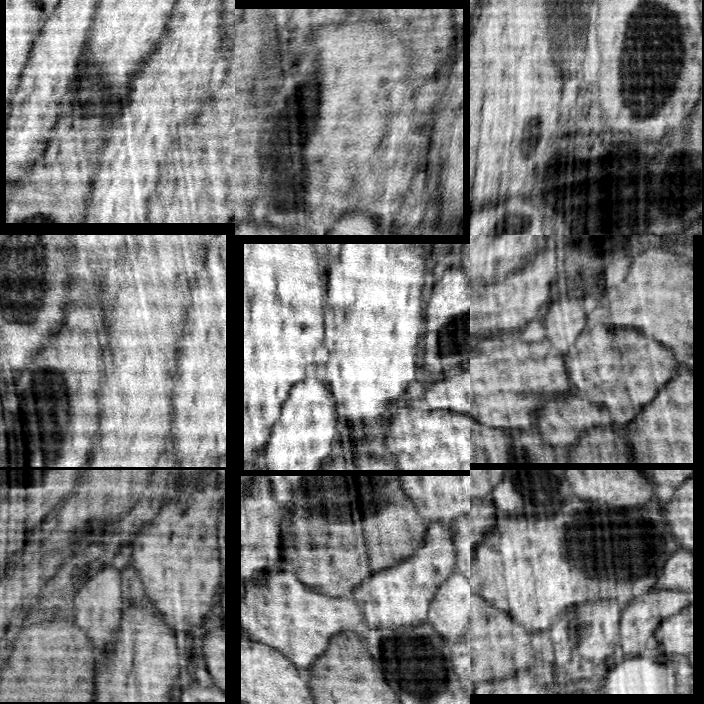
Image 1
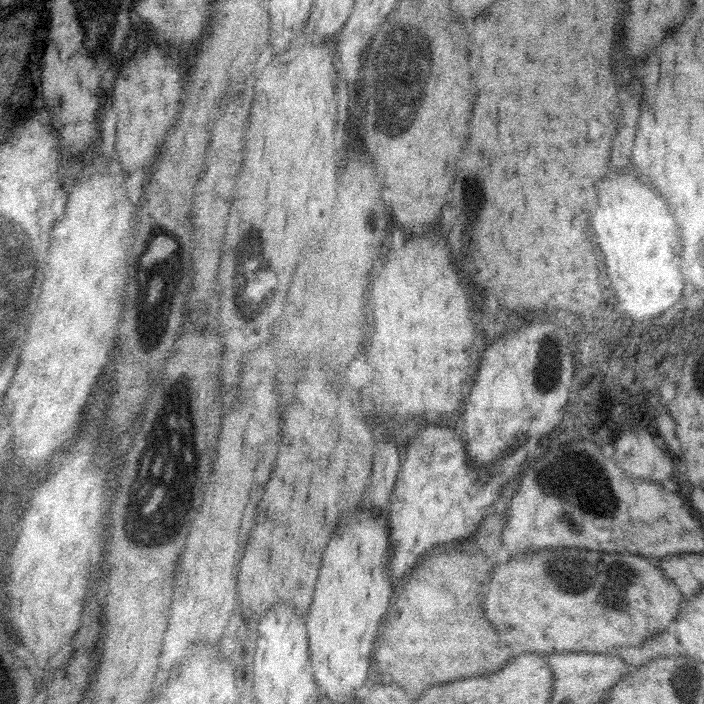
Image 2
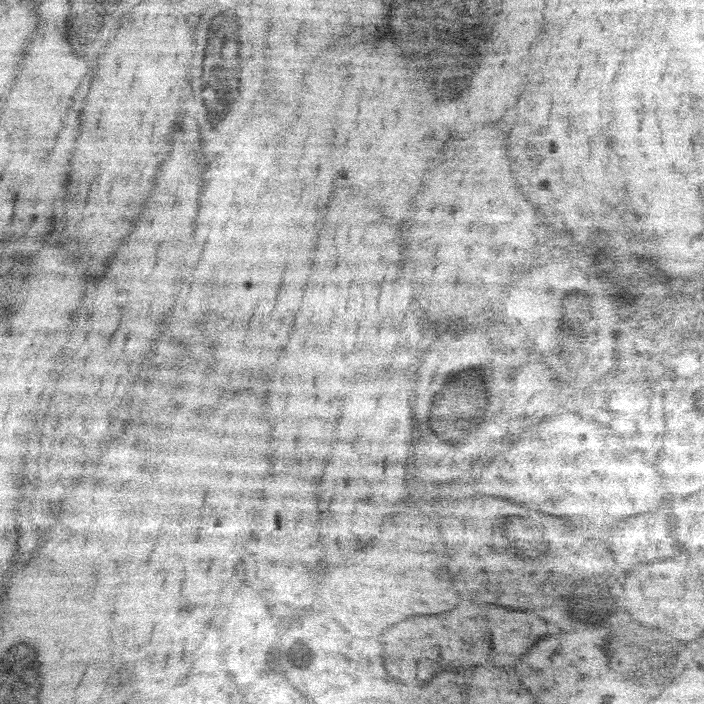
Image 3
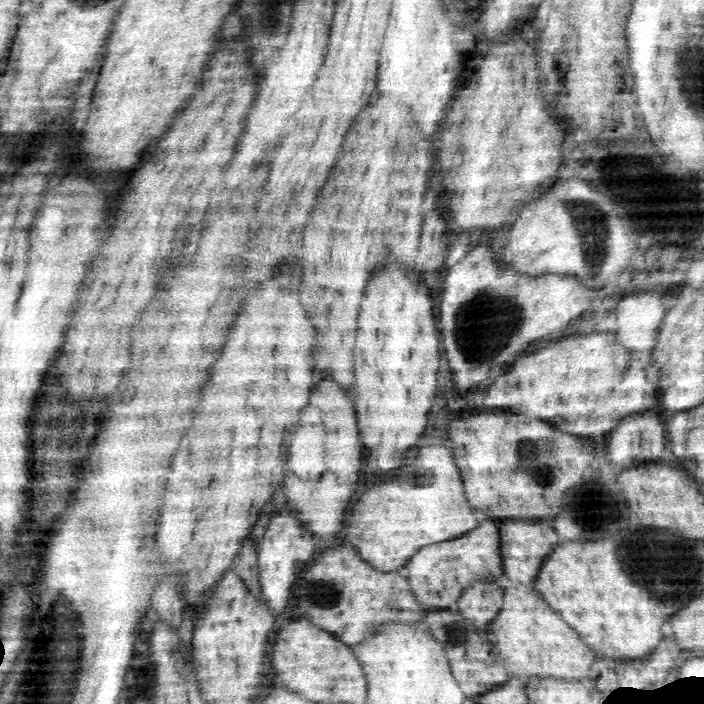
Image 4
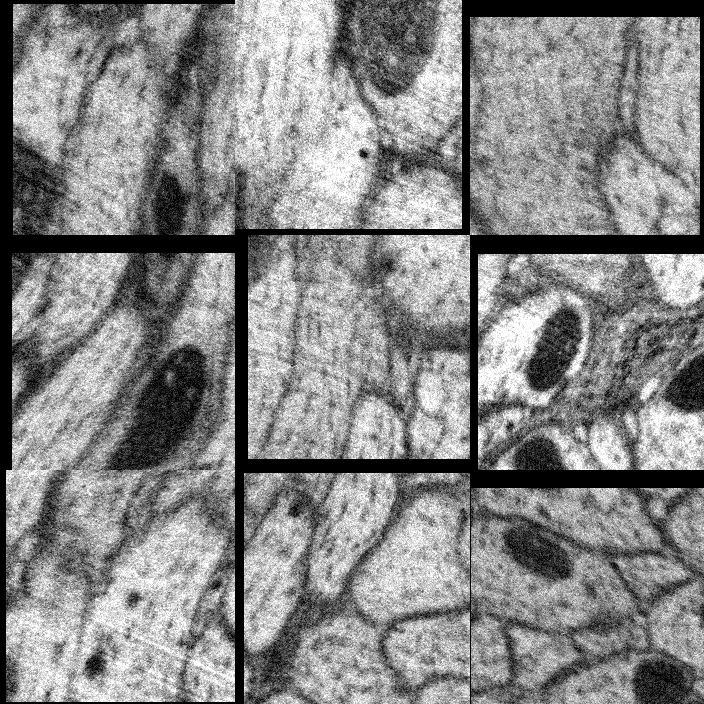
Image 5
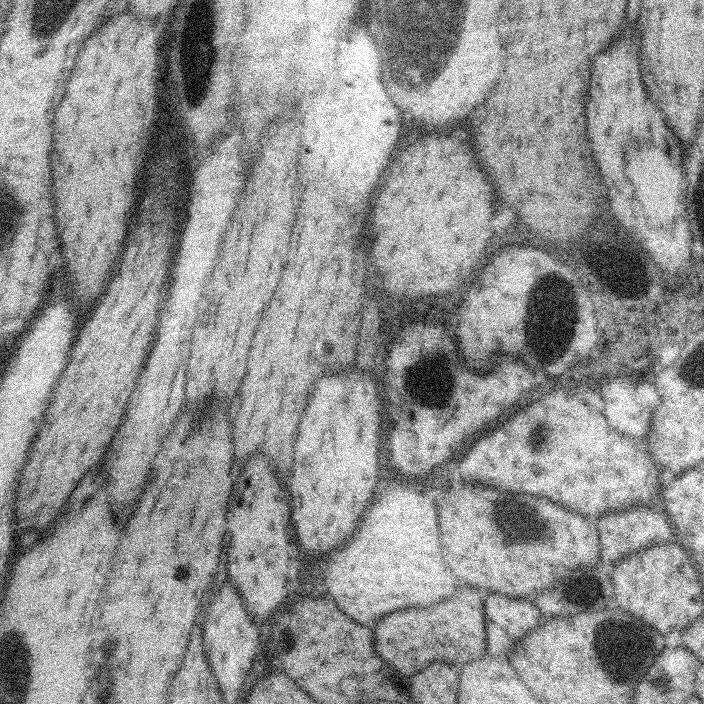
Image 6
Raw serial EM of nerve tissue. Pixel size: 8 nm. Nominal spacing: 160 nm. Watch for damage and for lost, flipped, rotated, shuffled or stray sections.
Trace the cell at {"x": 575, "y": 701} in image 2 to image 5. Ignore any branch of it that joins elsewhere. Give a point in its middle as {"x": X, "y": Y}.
{"x": 539, "y": 654}

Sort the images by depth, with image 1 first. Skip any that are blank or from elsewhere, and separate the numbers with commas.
1, 4, 3, 6, 5, 2

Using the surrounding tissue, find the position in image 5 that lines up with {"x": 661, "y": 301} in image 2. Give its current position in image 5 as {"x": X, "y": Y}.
{"x": 681, "y": 312}

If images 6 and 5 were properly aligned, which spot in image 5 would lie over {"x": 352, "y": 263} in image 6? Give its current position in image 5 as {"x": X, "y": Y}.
{"x": 372, "y": 268}

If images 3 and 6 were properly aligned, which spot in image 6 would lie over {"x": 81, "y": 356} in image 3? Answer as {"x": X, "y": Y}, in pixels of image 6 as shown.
{"x": 84, "y": 367}

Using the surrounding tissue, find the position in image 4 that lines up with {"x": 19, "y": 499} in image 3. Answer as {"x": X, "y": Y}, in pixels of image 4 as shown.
{"x": 38, "y": 456}

